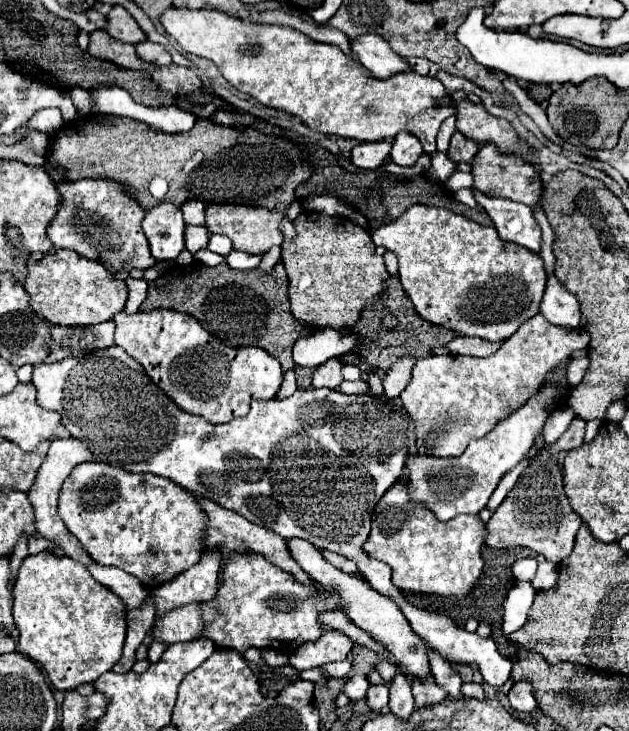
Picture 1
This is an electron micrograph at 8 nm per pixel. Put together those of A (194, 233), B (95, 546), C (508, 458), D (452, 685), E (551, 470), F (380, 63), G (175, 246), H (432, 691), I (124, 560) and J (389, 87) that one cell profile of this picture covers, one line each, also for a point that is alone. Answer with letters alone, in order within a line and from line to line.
A
B I
C
D
E
F
G
H
J

